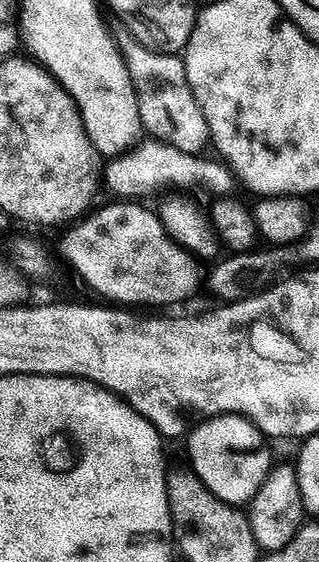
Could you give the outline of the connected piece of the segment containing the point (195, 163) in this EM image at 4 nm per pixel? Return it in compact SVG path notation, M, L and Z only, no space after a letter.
M145 138L122 156L112 157L103 168L103 184L110 188L117 198L145 198L156 188L169 186L193 186L199 184L213 194L229 194L234 191L235 177L220 159L204 160L201 154L175 150L175 146L161 140Z

